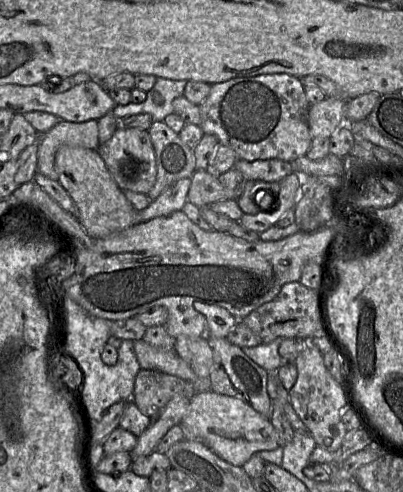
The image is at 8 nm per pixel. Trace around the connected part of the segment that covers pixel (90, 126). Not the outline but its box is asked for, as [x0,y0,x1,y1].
[37,120,100,181]

